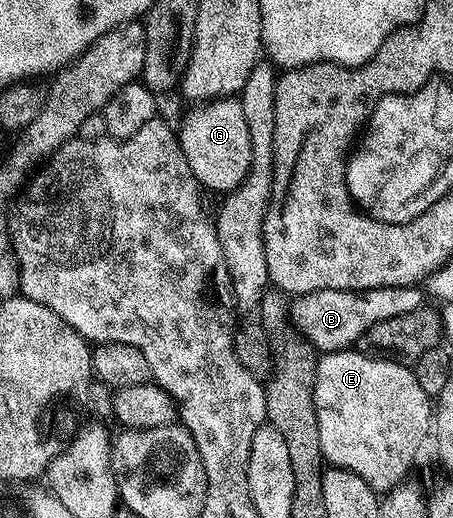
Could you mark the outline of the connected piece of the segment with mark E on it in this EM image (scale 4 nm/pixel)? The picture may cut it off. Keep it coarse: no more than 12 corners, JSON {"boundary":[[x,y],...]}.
{"boundary":[[350,347],[317,358],[330,466],[384,495],[430,436],[408,364]]}

